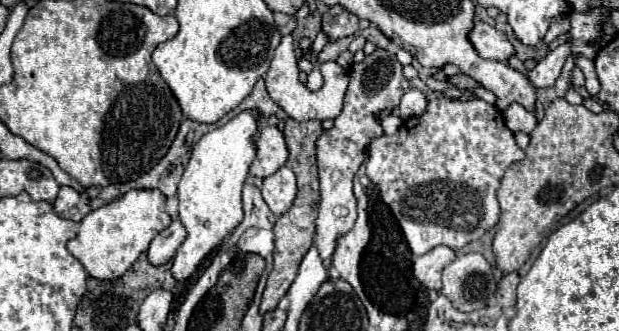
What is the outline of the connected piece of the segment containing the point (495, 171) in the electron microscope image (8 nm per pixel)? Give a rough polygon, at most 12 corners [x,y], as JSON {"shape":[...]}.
{"shape":[[430,99],[368,147],[412,255],[498,223],[502,111]]}

